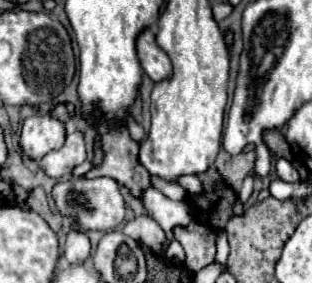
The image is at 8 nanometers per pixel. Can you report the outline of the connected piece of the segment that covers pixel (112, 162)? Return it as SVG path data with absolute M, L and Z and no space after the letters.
M99 123L103 137L105 161L99 169L91 169L85 177L113 177L119 185L127 187L133 197L141 199L143 191L151 187L149 171L139 163L139 143L129 137L129 131L121 125Z

